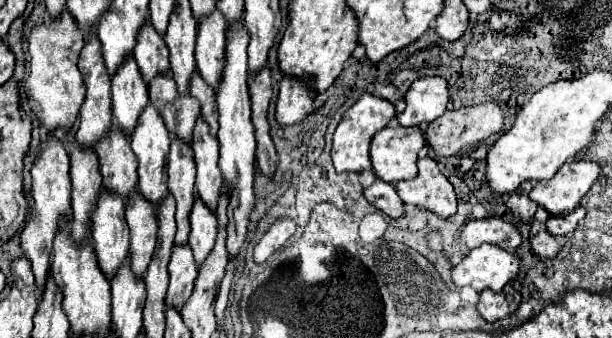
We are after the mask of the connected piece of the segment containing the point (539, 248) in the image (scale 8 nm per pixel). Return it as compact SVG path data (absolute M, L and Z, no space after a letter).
M540 221L532 223L530 243L532 243L532 251L536 255L540 255L540 259L552 259L552 257L556 257L558 251L564 247L566 241L568 241L568 237L550 235L544 223L540 223Z

